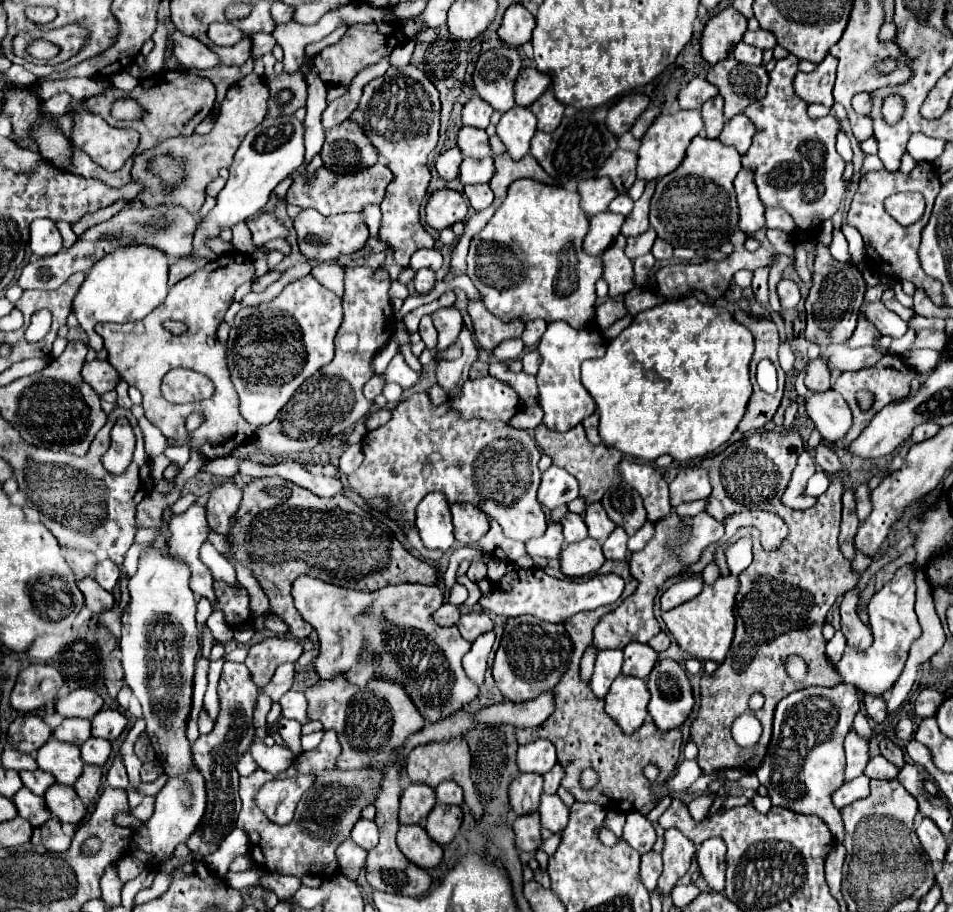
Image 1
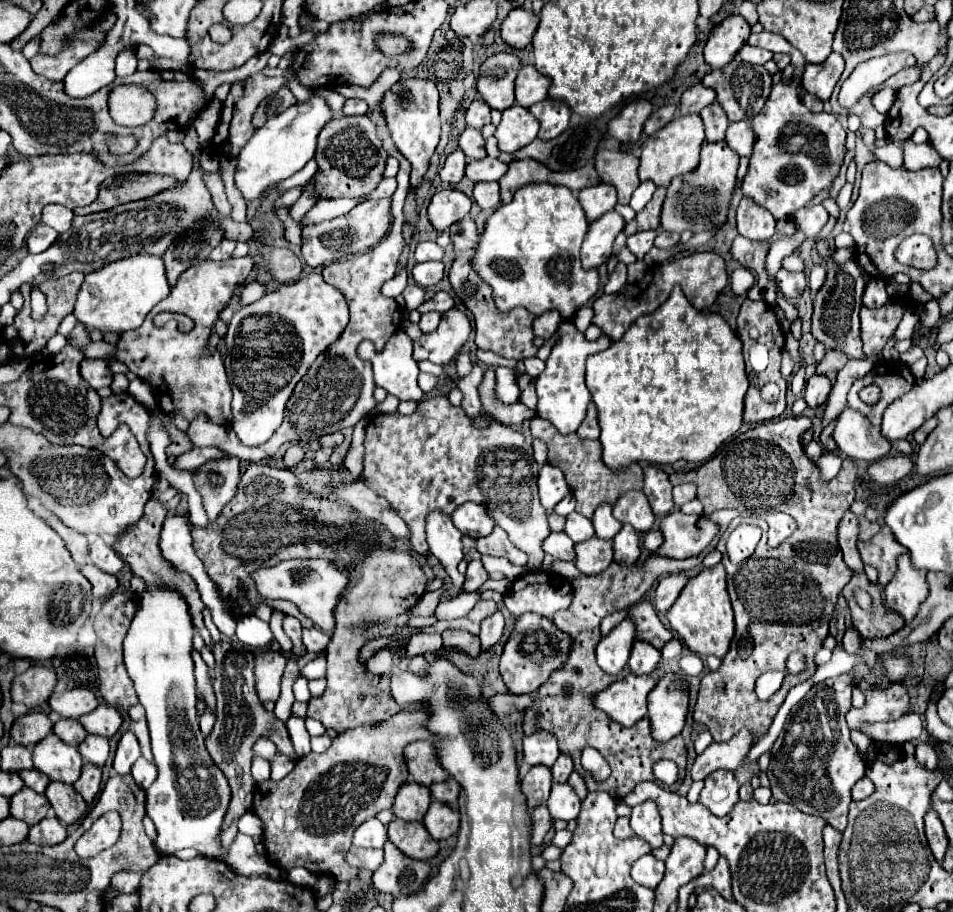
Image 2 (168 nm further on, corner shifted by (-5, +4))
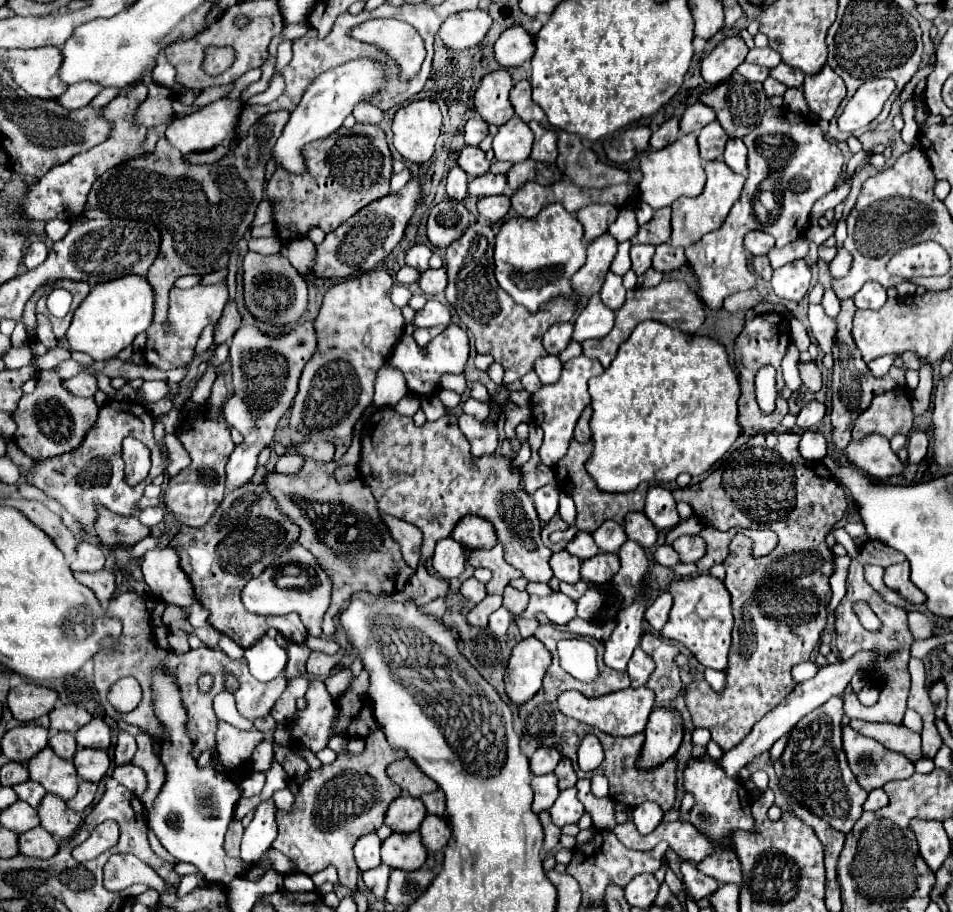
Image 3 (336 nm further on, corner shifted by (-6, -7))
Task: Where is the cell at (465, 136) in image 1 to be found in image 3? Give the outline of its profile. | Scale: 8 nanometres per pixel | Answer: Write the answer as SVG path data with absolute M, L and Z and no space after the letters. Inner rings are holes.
M465 146L457 158L457 164L469 174L469 176L481 176L489 170L489 160L485 158L485 152L479 146Z

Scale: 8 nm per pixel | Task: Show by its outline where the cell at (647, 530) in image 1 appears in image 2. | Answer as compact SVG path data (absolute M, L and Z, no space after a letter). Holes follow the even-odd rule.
M652 529L650 533L646 533L646 535L642 535L644 537L644 547L648 549L648 551L656 551L662 543L664 543L664 537L662 537L662 531L660 529Z

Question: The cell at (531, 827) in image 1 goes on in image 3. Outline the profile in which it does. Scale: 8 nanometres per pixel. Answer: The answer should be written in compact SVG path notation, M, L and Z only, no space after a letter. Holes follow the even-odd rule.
M541 812L541 814L539 814L539 820L541 820L543 830L545 830L545 842L543 842L543 848L545 848L545 852L551 852L551 850L559 844L561 830L551 822L549 812Z

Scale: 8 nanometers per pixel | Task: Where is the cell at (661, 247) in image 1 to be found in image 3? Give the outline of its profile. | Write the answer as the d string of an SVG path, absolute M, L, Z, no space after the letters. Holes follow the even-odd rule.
M659 244L657 252L653 256L653 268L661 272L671 272L687 264L687 258L683 254L683 248L675 248L671 244Z

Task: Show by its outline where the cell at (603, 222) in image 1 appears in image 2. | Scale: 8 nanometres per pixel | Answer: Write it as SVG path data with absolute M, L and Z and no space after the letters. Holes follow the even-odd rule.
M610 211L602 215L598 221L594 221L582 243L582 253L580 253L582 267L596 269L602 263L606 263L608 257L612 255L612 243L622 229L624 221L616 211Z

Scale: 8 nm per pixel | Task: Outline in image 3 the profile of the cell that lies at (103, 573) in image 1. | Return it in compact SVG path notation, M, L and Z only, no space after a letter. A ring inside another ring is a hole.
M81 542L77 546L77 560L71 564L71 570L77 572L99 572L105 566L105 554L99 546Z

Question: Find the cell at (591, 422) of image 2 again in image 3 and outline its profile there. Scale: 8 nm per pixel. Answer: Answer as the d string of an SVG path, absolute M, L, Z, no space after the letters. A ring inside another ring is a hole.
M587 406L587 408L583 410L579 422L577 422L577 428L575 428L575 440L577 440L577 442L583 442L583 444L591 442L591 428L589 428L591 414L593 414L593 410L591 410L591 406Z

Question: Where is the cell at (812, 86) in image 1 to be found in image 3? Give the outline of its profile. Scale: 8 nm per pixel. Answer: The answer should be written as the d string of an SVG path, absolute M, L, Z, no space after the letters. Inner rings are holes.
M825 66L815 76L805 76L803 82L807 106L823 120L831 120L835 116L841 100L845 98L845 92L845 82L829 66Z

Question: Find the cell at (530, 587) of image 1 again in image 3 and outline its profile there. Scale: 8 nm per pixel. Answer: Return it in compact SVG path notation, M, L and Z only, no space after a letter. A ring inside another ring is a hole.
M551 592L549 596L531 596L527 608L519 614L521 618L535 618L537 614L545 614L551 622L555 624L567 624L573 620L575 614L575 602L561 594L561 592Z

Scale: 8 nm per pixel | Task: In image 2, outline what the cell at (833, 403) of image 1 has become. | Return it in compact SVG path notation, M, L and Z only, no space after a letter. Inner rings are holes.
M846 407L838 415L834 439L840 451L854 461L874 463L886 457L892 449L892 443L886 437L882 437L880 427L874 427L862 413L850 407Z

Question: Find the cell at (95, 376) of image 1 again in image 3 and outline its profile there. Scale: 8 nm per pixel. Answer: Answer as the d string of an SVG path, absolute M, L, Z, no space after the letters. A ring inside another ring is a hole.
M77 374L63 384L73 396L93 396L97 392L97 378L93 374Z

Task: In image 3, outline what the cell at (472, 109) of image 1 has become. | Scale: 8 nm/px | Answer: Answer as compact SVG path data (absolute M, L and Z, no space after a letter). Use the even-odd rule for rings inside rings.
M473 116L471 120L467 120L467 124L465 124L465 144L479 146L485 136L487 136L487 124L479 116Z

